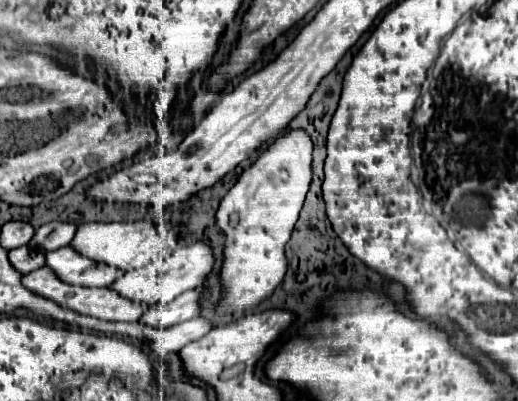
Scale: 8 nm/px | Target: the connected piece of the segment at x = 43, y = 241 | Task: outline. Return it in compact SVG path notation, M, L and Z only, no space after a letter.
M60 221L46 223L36 231L36 235L32 237L34 241L30 241L30 245L34 245L34 249L38 247L44 251L54 251L60 247L66 247L74 239L76 229L78 227L74 223L60 223Z

